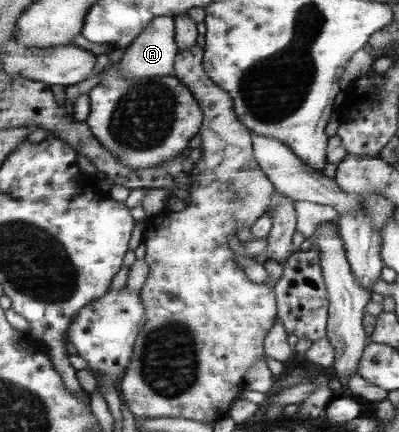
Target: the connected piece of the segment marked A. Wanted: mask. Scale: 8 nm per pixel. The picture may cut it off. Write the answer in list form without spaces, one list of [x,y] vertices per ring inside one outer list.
[[[154,17],[145,30],[128,43],[118,63],[122,77],[172,75],[173,61],[178,50],[173,18]]]

